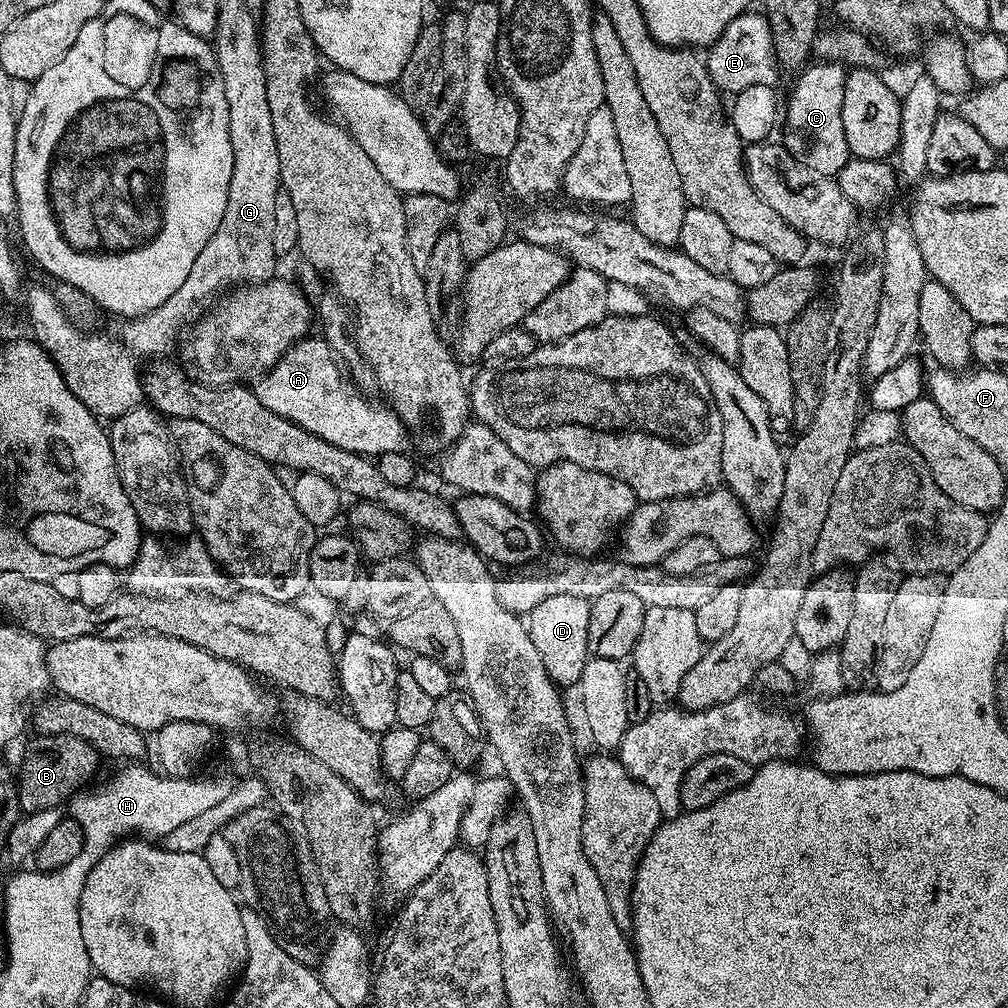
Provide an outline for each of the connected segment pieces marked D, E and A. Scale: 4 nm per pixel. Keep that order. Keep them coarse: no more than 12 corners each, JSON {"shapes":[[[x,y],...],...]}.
{"shapes":[[[570,594],[527,613],[557,689],[579,685],[591,603]],[[749,10],[707,49],[721,93],[777,83],[772,28]],[[325,340],[255,381],[266,410],[361,457],[408,452],[387,403],[357,392]]]}

